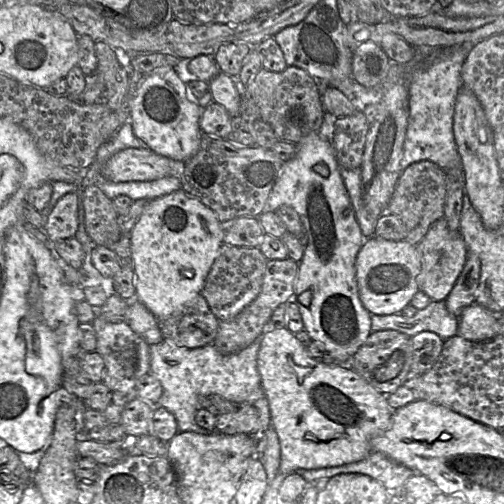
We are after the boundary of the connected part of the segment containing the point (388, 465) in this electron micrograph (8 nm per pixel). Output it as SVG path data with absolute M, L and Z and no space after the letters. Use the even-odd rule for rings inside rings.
M372 451L358 462L336 467L297 470L296 473L299 473L307 483L314 483L321 478L331 479L338 474L363 474L380 482L389 492L403 488L406 481L416 474L412 469L376 451Z

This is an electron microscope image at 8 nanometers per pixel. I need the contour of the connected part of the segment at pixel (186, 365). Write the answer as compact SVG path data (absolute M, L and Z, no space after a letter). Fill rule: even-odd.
M262 336L250 346L234 354L222 354L213 344L189 349L177 347L163 340L150 346L150 372L162 384L163 392L158 405L170 411L179 432L208 434L195 422L200 395L215 394L235 404L253 404L265 396L257 368L257 357Z

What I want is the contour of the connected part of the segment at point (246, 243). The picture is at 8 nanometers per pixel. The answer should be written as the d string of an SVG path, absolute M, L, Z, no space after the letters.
M238 217L221 222L223 243L236 246L255 248L263 241L263 231L258 217Z

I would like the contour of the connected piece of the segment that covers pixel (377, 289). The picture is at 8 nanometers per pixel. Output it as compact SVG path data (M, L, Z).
M366 238L355 262L355 275L362 305L371 315L400 313L419 291L417 277L420 271L421 263L416 245L412 245L406 240Z

